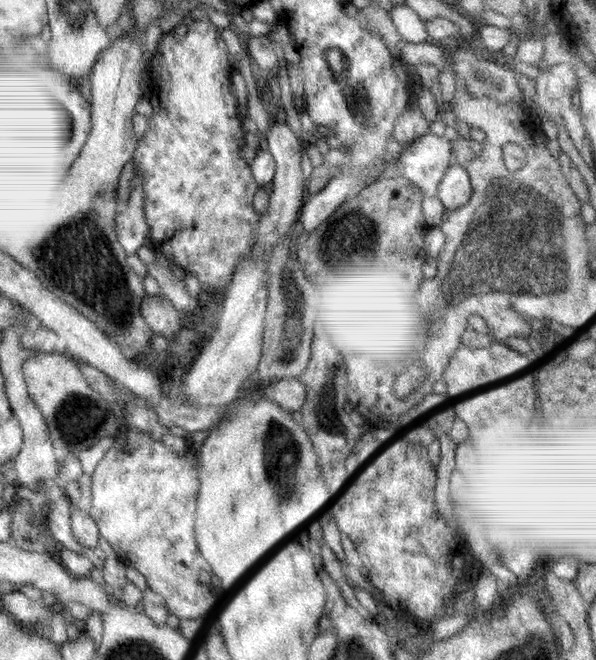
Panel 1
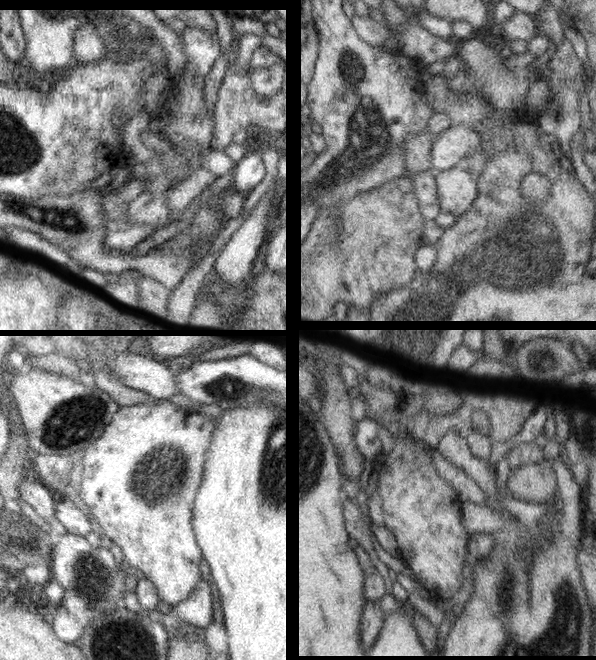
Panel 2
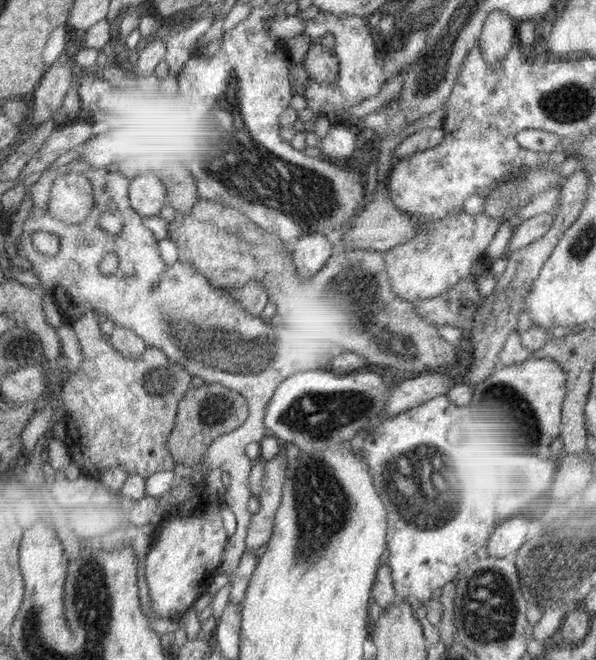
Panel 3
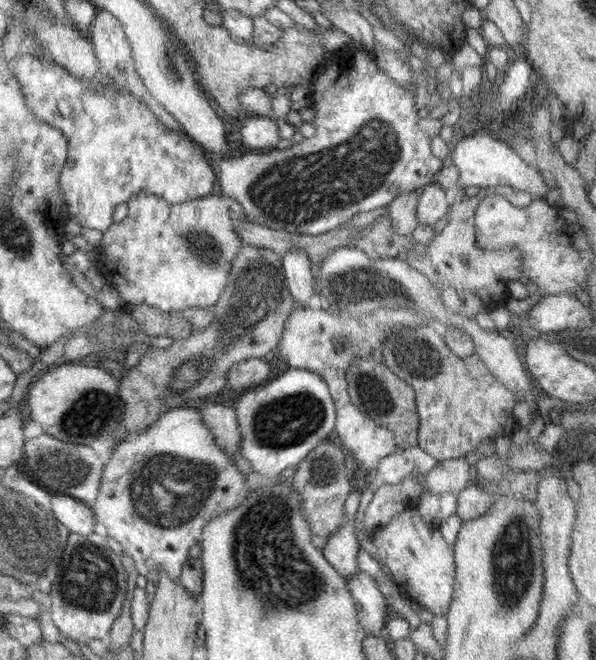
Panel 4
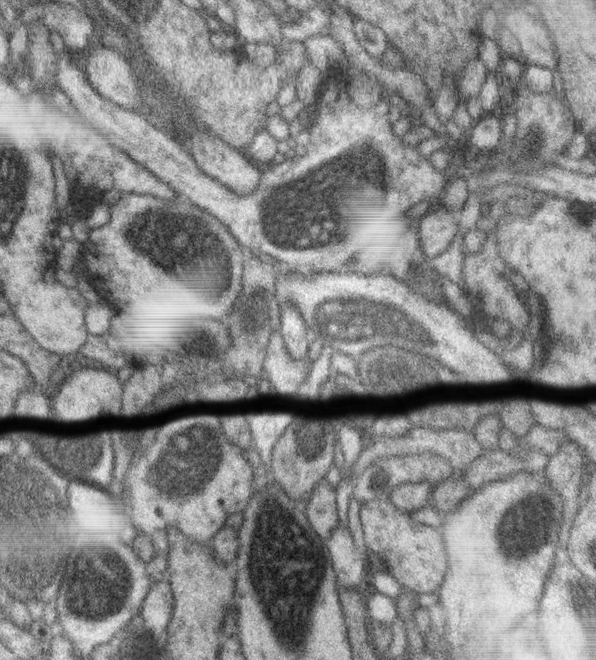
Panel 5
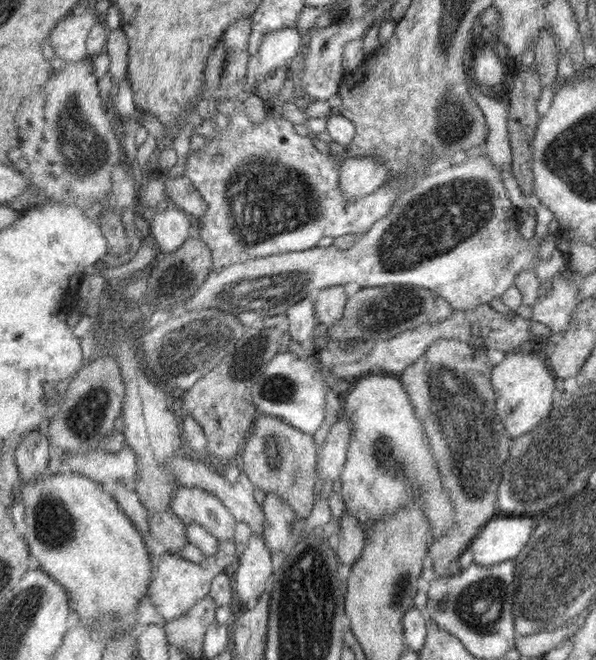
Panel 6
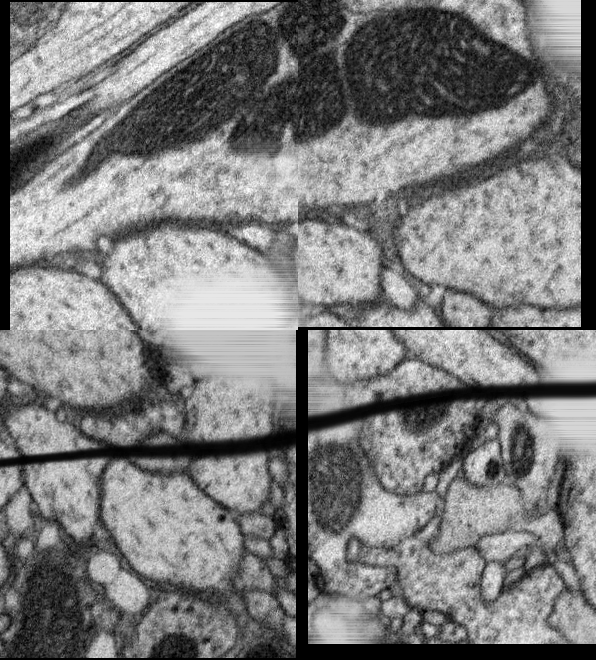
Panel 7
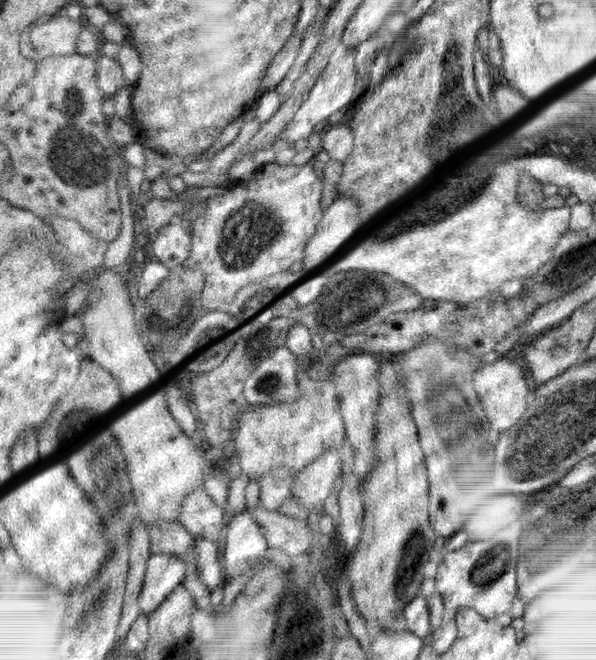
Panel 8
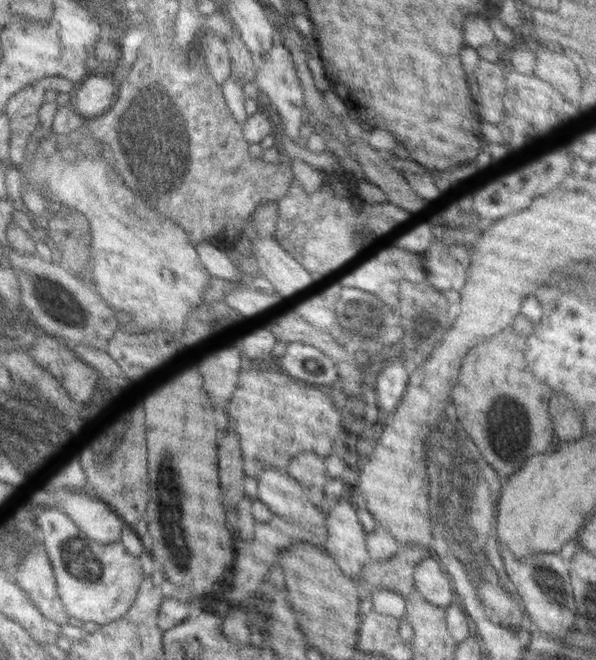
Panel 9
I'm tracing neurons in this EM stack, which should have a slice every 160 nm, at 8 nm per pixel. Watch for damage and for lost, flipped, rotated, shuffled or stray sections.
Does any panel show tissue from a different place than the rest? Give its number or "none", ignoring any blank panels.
7

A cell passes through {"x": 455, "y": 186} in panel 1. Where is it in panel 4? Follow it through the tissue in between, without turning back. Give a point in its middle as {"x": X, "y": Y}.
{"x": 434, "y": 202}

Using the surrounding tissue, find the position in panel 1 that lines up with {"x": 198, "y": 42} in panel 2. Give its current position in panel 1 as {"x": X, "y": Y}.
{"x": 201, "y": 38}

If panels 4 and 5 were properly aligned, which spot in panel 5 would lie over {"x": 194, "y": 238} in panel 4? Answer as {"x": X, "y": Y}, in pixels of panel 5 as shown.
{"x": 191, "y": 252}

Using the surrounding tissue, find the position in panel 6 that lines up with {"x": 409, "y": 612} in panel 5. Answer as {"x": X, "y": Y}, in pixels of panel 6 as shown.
{"x": 191, "y": 640}

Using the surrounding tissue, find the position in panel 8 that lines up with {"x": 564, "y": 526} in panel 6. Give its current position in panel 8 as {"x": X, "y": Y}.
{"x": 556, "y": 502}

